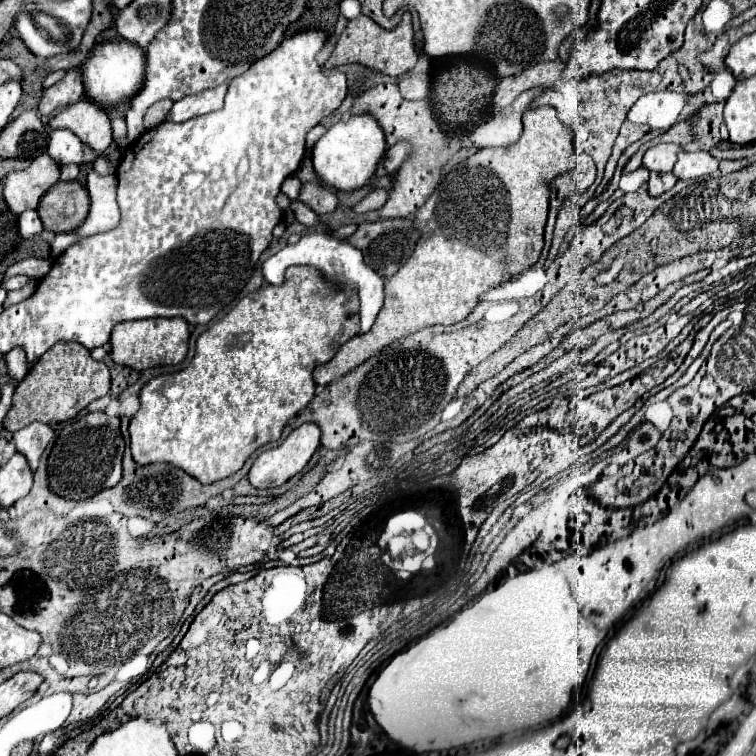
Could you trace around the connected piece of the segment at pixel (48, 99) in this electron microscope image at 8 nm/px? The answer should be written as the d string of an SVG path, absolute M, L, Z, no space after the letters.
M72 68L66 72L66 76L56 82L54 86L50 86L38 106L40 114L50 114L56 108L62 106L70 106L74 102L78 102L84 94L84 84L82 84L82 72L78 68Z

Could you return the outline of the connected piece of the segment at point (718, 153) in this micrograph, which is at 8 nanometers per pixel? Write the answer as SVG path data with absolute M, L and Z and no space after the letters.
M718 147L711 148L709 150L710 154L717 158L718 160L737 160L743 159L744 157L744 147L740 148L730 148L726 150L719 149Z

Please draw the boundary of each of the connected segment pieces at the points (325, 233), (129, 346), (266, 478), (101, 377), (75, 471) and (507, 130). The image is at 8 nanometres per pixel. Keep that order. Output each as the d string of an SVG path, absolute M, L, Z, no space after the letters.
M292 200L290 208L296 212L296 220L304 226L308 226L308 236L302 236L296 244L292 246L284 246L278 254L270 256L264 266L262 266L262 272L264 272L264 278L270 282L270 284L282 284L284 280L284 272L288 266L294 266L294 264L306 264L306 266L312 266L312 268L318 268L320 272L326 274L326 278L334 280L334 282L352 282L358 286L358 296L360 296L360 334L362 332L368 332L384 304L384 276L380 276L376 270L372 270L370 266L364 264L362 260L362 252L358 248L354 248L348 240L338 240L330 234L328 226L326 224L320 224L318 216L306 206L302 204L300 200Z
M148 318L134 322L120 322L112 330L110 356L116 364L132 370L146 370L154 366L180 364L188 352L188 322L182 318Z
M306 422L290 432L290 436L276 448L262 452L248 480L256 488L274 488L288 482L292 476L304 470L312 454L320 446L320 426L314 422Z
M54 344L14 390L14 406L4 418L4 428L16 432L32 422L66 422L76 418L90 402L110 392L110 372L104 362L96 362L82 344Z
M90 412L62 428L48 456L50 488L70 500L84 500L98 490L116 486L122 478L124 440L120 434L120 418L110 418L104 412Z
M536 86L522 92L508 108L496 110L488 122L476 126L476 130L468 136L468 140L478 148L490 146L510 146L522 134L522 114L530 106L534 98L538 98L546 86Z

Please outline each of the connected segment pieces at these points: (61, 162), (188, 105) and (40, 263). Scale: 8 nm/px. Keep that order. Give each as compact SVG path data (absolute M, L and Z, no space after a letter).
M52 130L50 132L48 156L58 166L66 166L66 164L84 166L84 160L82 160L82 142L70 130Z
M222 84L222 86L216 86L214 90L206 90L202 94L196 94L196 96L190 96L190 98L182 98L182 100L174 102L168 120L186 122L186 120L190 120L194 116L202 116L202 114L208 114L208 112L214 112L214 110L222 108L226 88L228 86Z
M28 257L10 266L4 275L4 279L22 274L40 280L50 271L51 265L50 259Z

